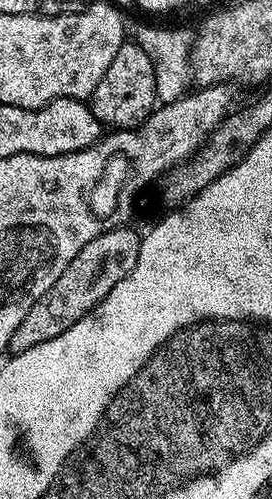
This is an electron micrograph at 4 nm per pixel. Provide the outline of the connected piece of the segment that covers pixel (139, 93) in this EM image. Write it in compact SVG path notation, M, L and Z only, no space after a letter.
M123 41L120 49L116 49L116 57L112 57L112 65L108 65L104 77L100 77L100 85L88 100L90 112L110 129L129 129L139 127L150 116L156 104L156 77L154 62L140 45L133 41Z

